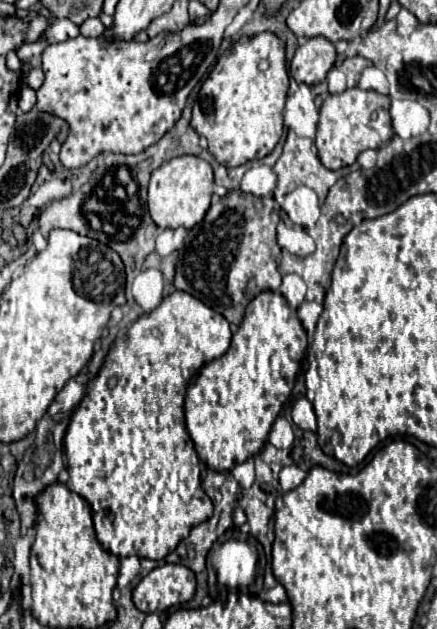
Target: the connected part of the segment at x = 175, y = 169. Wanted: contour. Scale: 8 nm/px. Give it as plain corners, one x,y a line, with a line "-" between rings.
177,156
161,164
149,182
149,212
159,228
193,228
209,210
213,194
213,168
199,156

